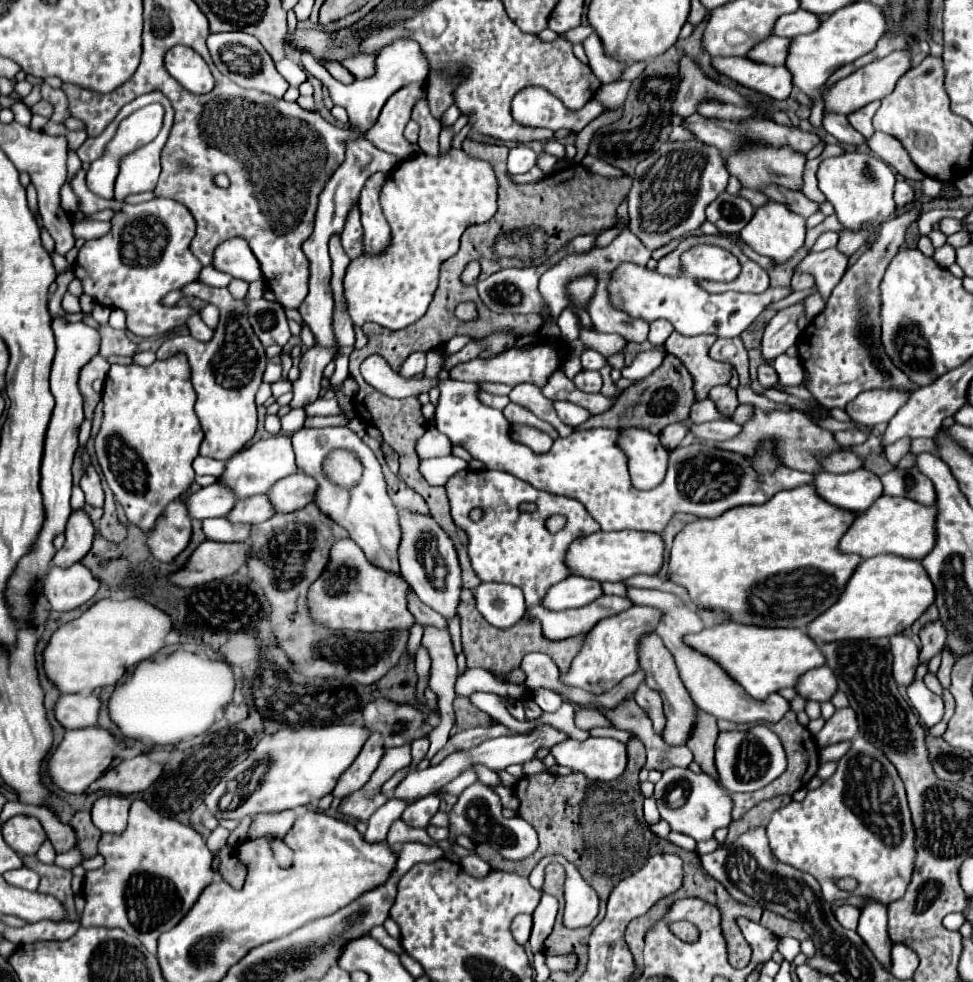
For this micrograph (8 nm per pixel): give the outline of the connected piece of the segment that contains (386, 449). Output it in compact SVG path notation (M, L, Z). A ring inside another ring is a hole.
M382 444L382 452L384 452L384 456L386 456L386 464L388 464L390 472L392 472L394 476L398 476L398 454L394 454L394 450L392 450L390 446L386 446L386 444Z

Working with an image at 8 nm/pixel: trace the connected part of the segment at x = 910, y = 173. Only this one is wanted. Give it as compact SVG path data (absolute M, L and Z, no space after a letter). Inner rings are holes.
M874 132L874 136L866 144L880 160L890 164L906 180L922 180L924 178L924 174L914 166L908 152L902 148L902 144L894 136L888 136L884 132Z

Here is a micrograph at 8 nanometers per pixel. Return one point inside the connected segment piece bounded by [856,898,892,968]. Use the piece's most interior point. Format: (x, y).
(873, 928)

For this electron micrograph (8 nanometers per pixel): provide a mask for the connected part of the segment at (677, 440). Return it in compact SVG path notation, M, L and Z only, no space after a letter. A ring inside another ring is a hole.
M686 421L670 424L659 435L661 444L668 450L673 450L681 444L688 433Z

